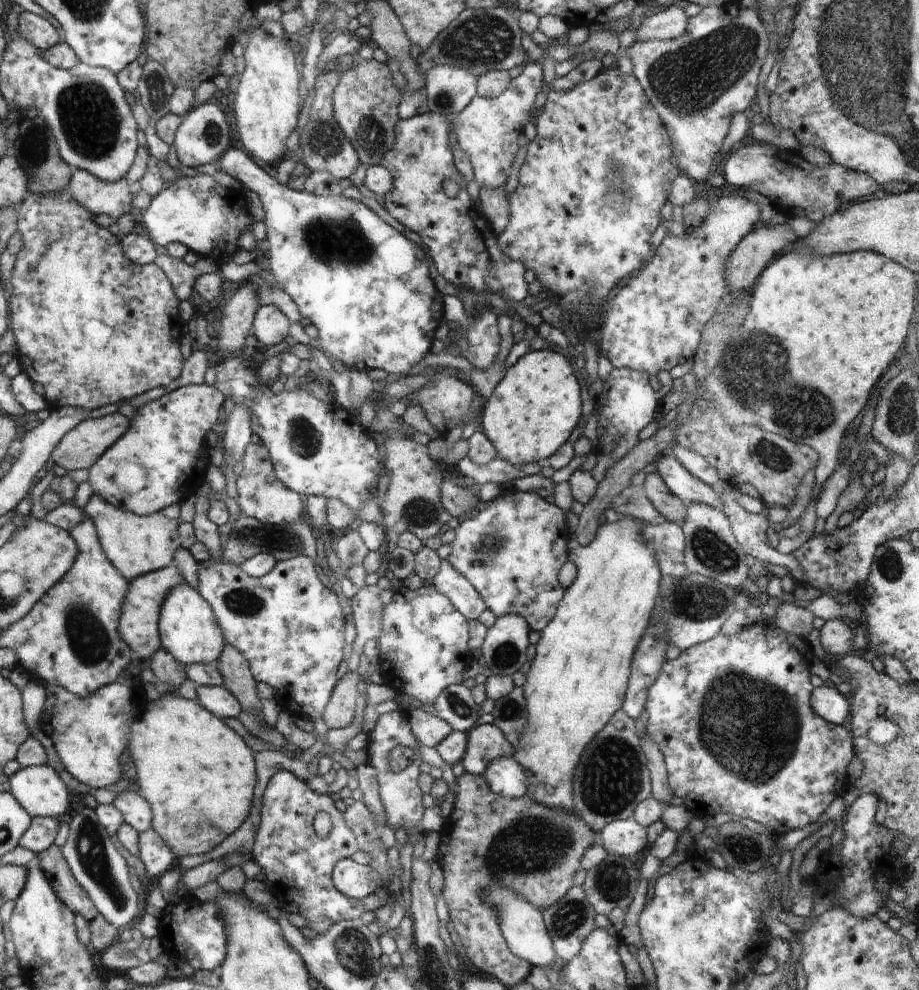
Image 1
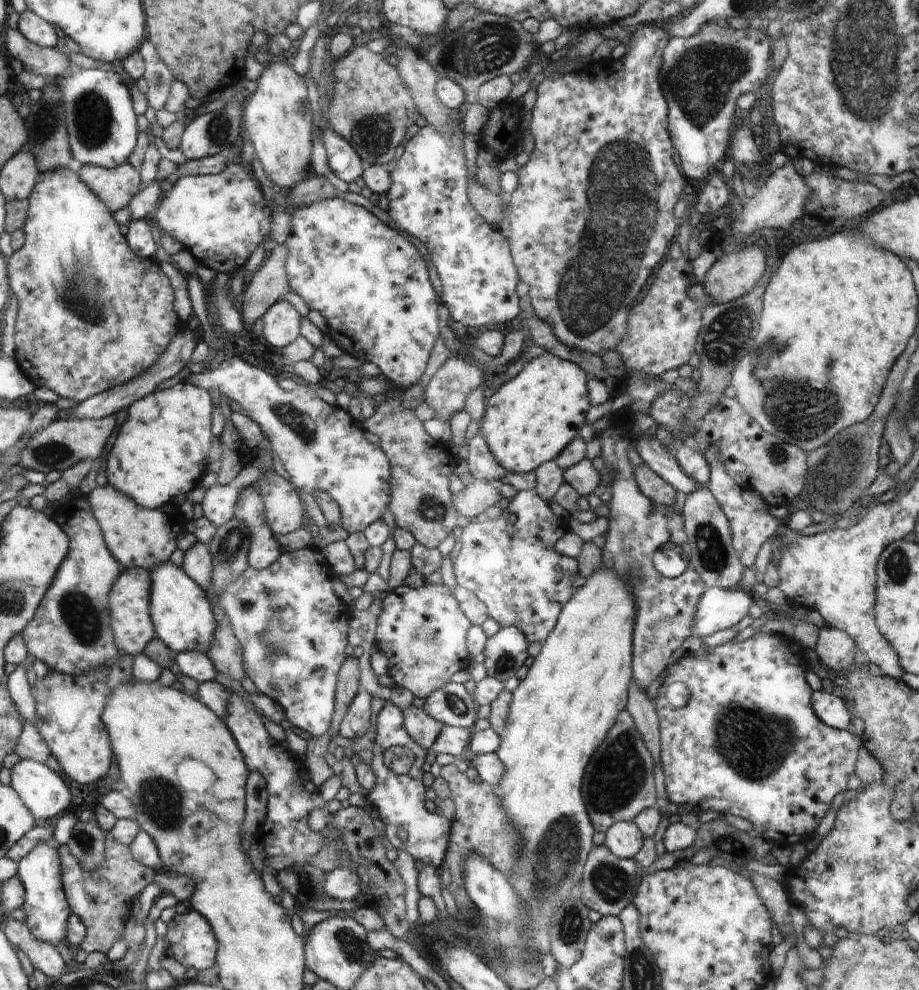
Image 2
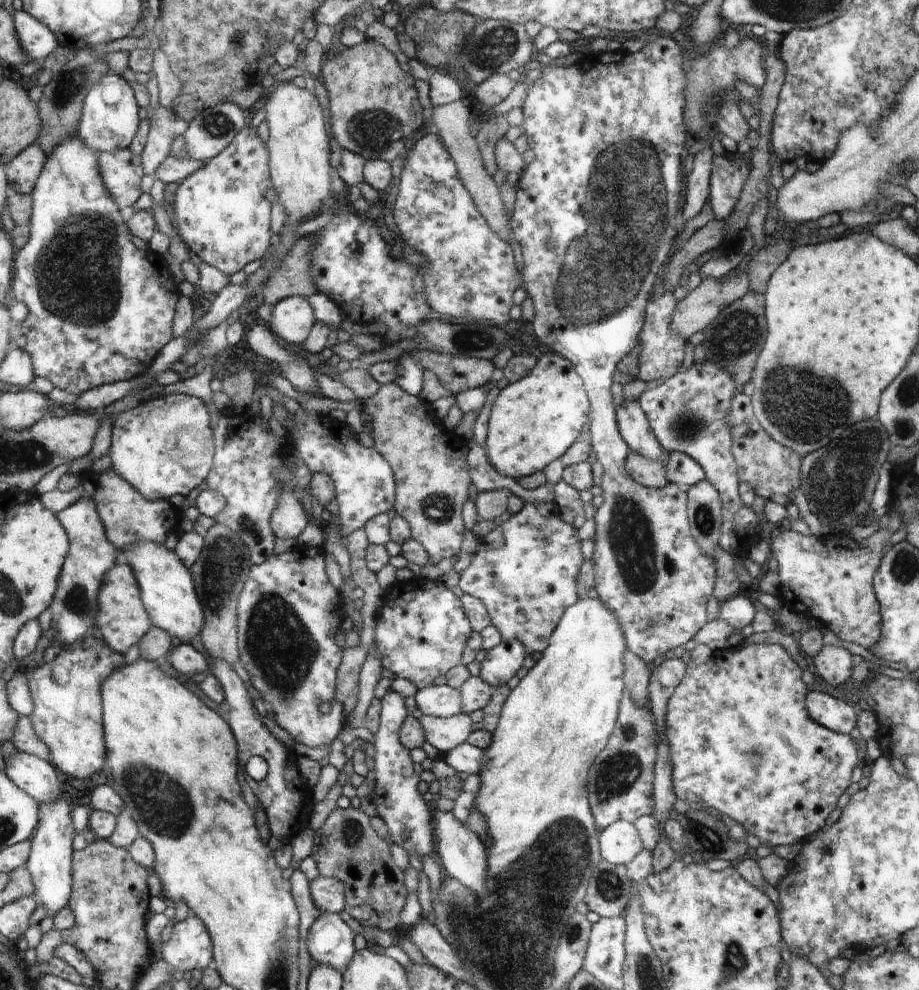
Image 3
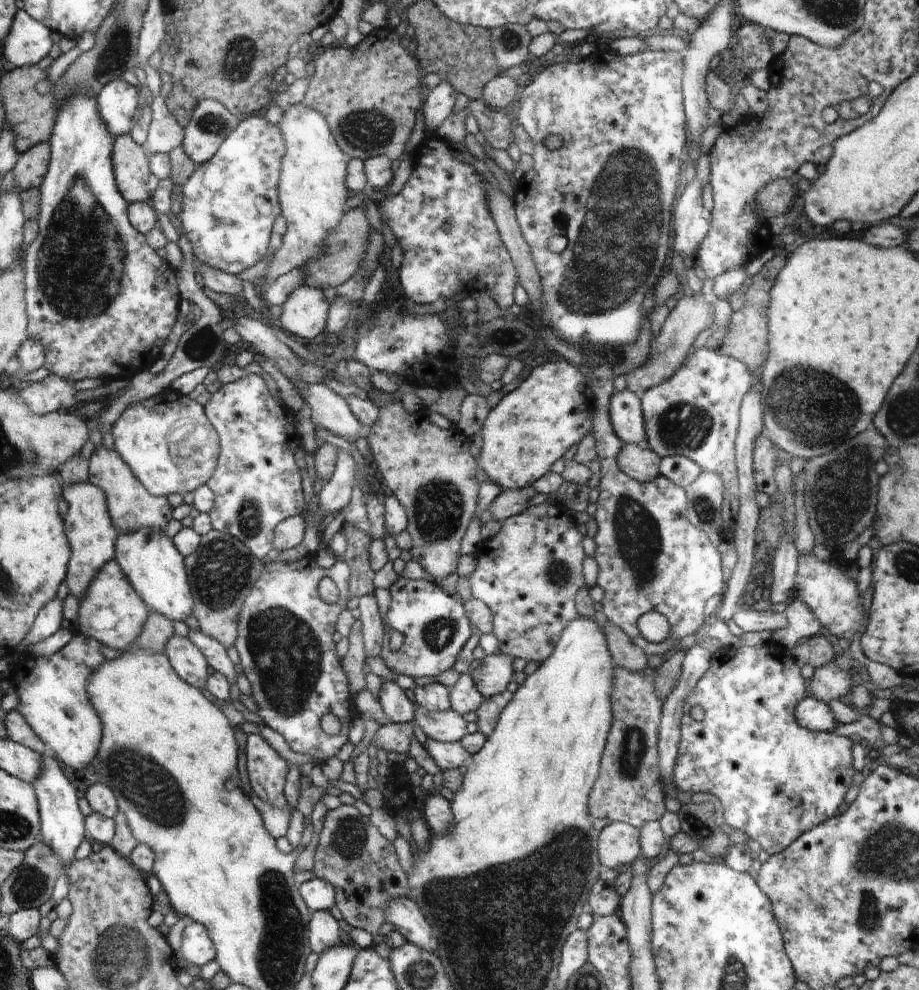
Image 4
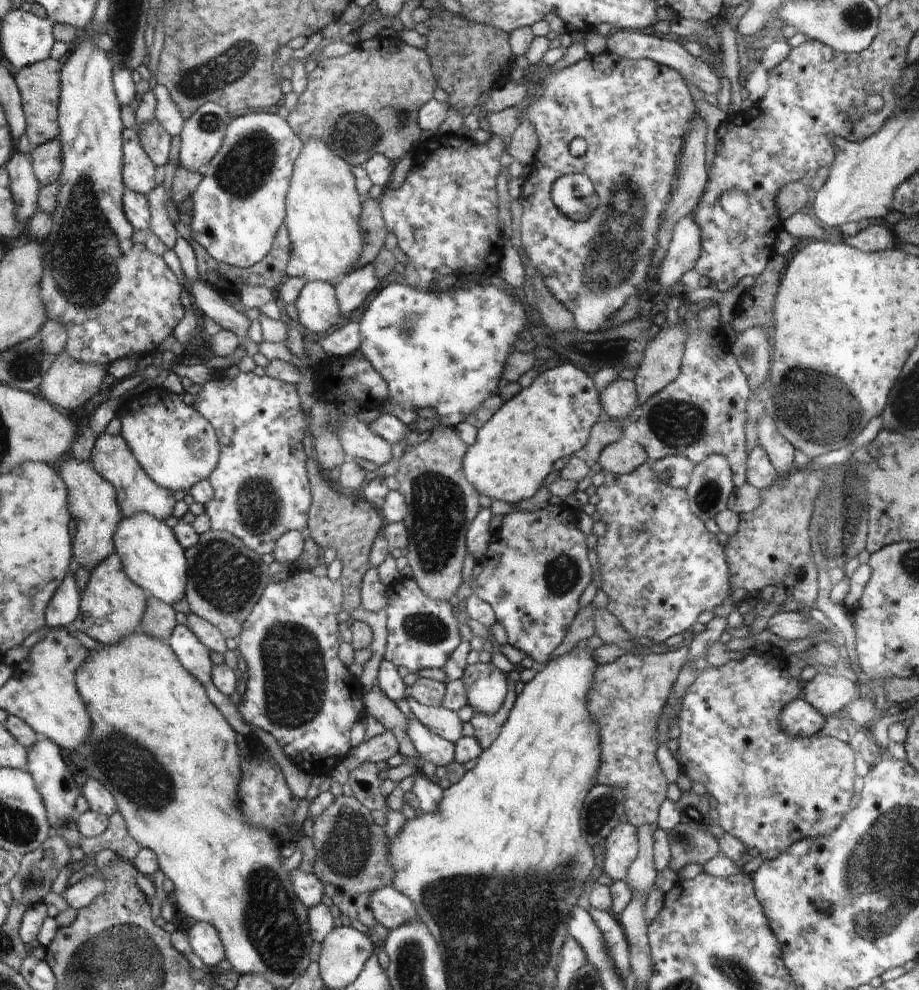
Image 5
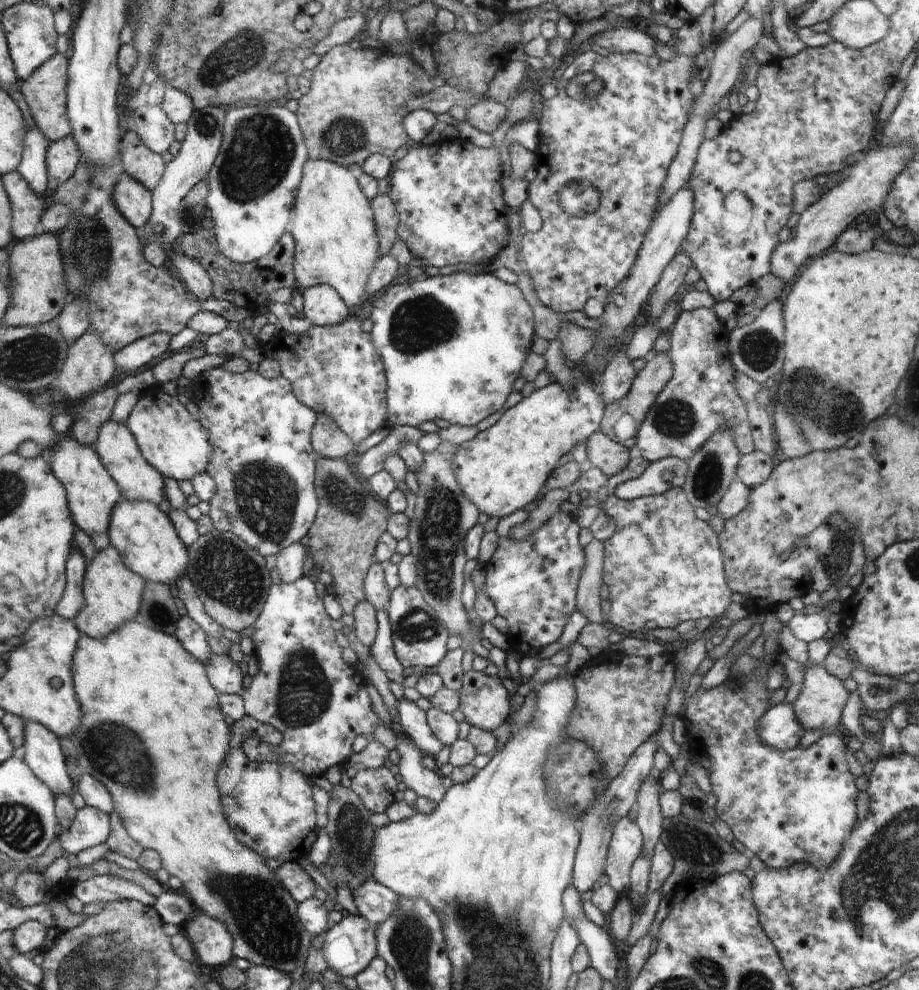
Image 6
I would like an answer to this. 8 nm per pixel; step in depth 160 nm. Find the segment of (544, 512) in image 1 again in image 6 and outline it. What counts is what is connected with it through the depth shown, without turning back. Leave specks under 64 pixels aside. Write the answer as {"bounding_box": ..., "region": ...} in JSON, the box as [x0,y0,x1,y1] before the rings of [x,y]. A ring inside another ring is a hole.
{"bounding_box":[482,510,587,656],"region":[[[516,510],[516,514],[509,514],[499,520],[496,533],[499,536],[497,548],[492,557],[482,564],[485,570],[485,589],[490,600],[496,607],[497,614],[506,618],[509,624],[507,643],[522,656],[533,656],[544,646],[556,642],[562,636],[562,628],[572,616],[574,608],[577,608],[576,588],[579,588],[581,576],[586,568],[587,556],[584,556],[584,548],[578,542],[580,526],[578,522],[561,510],[556,511],[543,527],[538,529],[534,536],[522,542],[510,538],[510,529],[522,522],[520,518],[522,510]]]}

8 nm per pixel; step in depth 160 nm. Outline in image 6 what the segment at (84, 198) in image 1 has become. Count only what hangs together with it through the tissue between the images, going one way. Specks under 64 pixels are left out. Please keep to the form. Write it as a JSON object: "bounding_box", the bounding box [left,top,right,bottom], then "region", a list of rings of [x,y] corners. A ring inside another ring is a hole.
{"bounding_box":[119,130,165,191],"region":[[[126,130],[119,148],[125,172],[149,191],[158,188],[156,184],[159,184],[158,180],[162,180],[160,176],[165,172],[162,157],[150,150],[136,131]]]}

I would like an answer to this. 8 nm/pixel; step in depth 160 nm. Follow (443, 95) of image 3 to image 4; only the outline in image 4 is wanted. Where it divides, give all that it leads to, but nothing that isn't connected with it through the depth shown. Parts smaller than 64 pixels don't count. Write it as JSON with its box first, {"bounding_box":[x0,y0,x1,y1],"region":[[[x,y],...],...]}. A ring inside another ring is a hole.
{"bounding_box":[424,81,457,129],"region":[[[448,81],[429,90],[428,97],[424,103],[425,124],[430,129],[437,128],[447,119],[454,110],[457,92],[451,87]]]}

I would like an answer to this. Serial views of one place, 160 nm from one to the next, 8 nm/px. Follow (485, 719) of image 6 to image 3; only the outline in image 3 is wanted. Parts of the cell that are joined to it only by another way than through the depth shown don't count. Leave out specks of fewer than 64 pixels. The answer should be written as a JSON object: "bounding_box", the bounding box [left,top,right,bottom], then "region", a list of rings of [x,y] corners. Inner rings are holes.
{"bounding_box":[479,640,524,687],"region":[[[517,640],[501,641],[487,651],[479,677],[493,687],[506,684],[524,664],[524,646]]]}

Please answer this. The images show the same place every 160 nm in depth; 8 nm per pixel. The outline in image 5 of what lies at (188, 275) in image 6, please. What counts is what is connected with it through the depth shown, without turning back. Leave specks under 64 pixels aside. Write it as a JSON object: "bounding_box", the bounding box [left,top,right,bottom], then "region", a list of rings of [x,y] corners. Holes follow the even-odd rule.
{"bounding_box":[189,279,251,340],"region":[[[196,279],[189,285],[192,300],[194,300],[193,306],[201,317],[216,321],[222,329],[233,332],[240,340],[246,339],[251,324],[246,315],[226,304],[225,299],[211,284]]]}

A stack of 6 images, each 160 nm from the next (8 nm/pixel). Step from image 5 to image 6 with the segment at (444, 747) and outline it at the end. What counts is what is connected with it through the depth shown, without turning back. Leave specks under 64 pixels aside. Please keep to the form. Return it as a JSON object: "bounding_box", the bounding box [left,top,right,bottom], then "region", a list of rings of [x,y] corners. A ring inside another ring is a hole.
{"bounding_box":[397,698,444,756],"region":[[[407,698],[397,700],[399,724],[405,734],[424,752],[424,755],[436,756],[444,747],[432,734],[427,721],[427,714],[414,701]]]}

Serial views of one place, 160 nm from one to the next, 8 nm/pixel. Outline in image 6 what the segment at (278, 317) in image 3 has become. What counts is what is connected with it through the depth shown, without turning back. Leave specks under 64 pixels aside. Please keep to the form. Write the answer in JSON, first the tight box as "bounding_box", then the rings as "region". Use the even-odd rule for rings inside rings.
{"bounding_box":[302,285,348,326],"region":[[[316,285],[302,290],[304,314],[312,325],[334,326],[348,318],[347,304],[339,291],[328,285]]]}

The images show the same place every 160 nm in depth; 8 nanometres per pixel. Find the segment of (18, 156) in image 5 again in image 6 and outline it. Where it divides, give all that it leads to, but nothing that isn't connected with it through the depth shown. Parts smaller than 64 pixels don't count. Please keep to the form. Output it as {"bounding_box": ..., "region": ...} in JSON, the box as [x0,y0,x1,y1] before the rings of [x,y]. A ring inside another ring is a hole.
{"bounding_box":[18,125,51,192],"region":[[[36,125],[27,132],[27,141],[24,142],[22,162],[18,171],[28,184],[37,192],[46,192],[46,161],[47,150],[51,140]]]}

